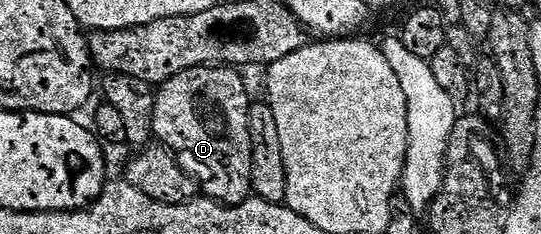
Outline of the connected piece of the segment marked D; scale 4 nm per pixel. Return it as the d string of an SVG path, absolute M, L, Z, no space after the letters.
M194 67L193 69L185 69L185 73L177 73L177 77L173 77L169 81L165 81L154 92L155 108L151 116L151 130L154 138L158 140L162 146L168 151L174 153L183 170L195 180L198 190L202 192L208 199L215 199L224 205L234 205L243 203L252 194L251 189L251 142L249 141L249 117L251 116L251 105L253 102L252 96L247 96L247 87L243 84L243 79L238 70L234 67Z

